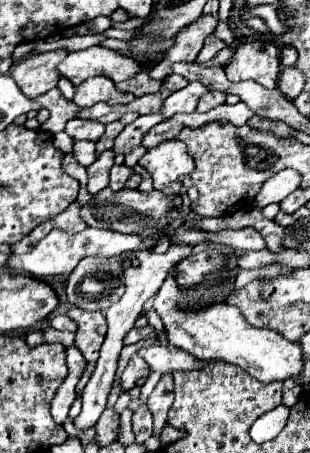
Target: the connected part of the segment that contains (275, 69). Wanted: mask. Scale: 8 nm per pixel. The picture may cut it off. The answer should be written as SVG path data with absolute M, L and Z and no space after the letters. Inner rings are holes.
M248 41L234 53L230 65L226 65L226 77L230 81L254 79L256 83L274 89L280 73L278 47L270 41Z

